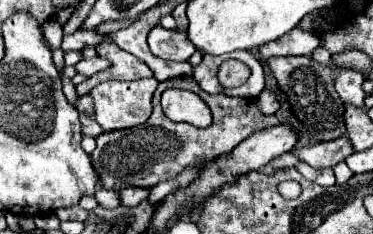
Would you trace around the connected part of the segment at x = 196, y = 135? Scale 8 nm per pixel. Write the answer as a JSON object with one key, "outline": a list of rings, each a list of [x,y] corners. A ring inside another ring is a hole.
{"outline":[[[192,75],[158,83],[154,97],[152,97],[154,111],[148,119],[148,123],[144,123],[140,127],[124,129],[124,131],[104,131],[102,135],[96,137],[98,145],[96,145],[94,153],[90,155],[90,159],[92,159],[94,171],[100,179],[102,189],[120,191],[128,185],[130,187],[152,187],[160,181],[170,181],[170,179],[178,177],[190,165],[200,165],[208,159],[214,159],[222,153],[232,151],[232,147],[236,147],[240,141],[244,141],[250,133],[256,133],[256,131],[262,131],[262,129],[268,129],[268,127],[274,127],[280,123],[274,115],[264,115],[260,111],[256,99],[228,97],[224,93],[208,95],[206,91],[200,97],[212,111],[212,117],[214,117],[212,125],[206,129],[200,129],[200,127],[194,127],[188,123],[176,123],[176,121],[170,121],[162,113],[162,107],[160,107],[160,95],[164,89],[170,89],[170,87],[194,91],[194,87],[198,87],[198,83],[194,81]]]}

